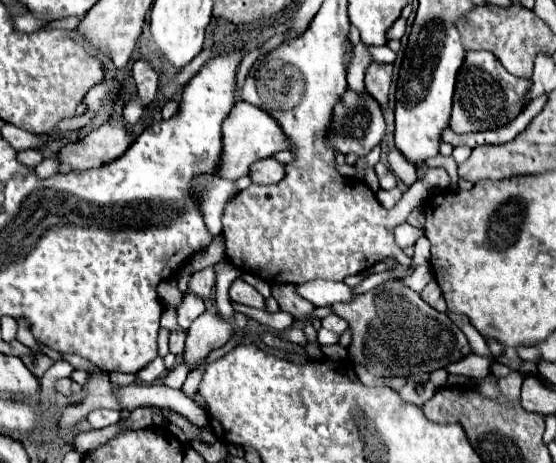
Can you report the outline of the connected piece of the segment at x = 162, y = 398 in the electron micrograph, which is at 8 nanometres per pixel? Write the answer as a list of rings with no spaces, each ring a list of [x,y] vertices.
[[[162,383],[152,385],[126,385],[126,387],[114,387],[116,397],[132,411],[142,405],[158,405],[158,407],[172,407],[186,415],[196,425],[204,427],[208,425],[208,417],[198,405],[188,399],[180,389],[170,389]]]

